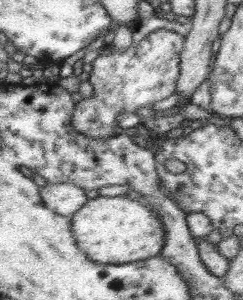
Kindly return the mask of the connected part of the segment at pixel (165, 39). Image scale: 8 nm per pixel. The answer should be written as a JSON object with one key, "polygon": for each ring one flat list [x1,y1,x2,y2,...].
{"polygon":[[164,28,149,33,139,44,130,45,124,51,118,51,113,46,104,46,98,57,91,63,92,70,88,83,93,86,94,92,90,98,76,97,73,110,73,125,78,133,85,134,91,139,104,140,106,137,117,135,114,128,118,126,117,116,122,113,136,113,137,108,152,106,159,100,168,98,175,92,180,72,180,55,184,46,183,36]]}

